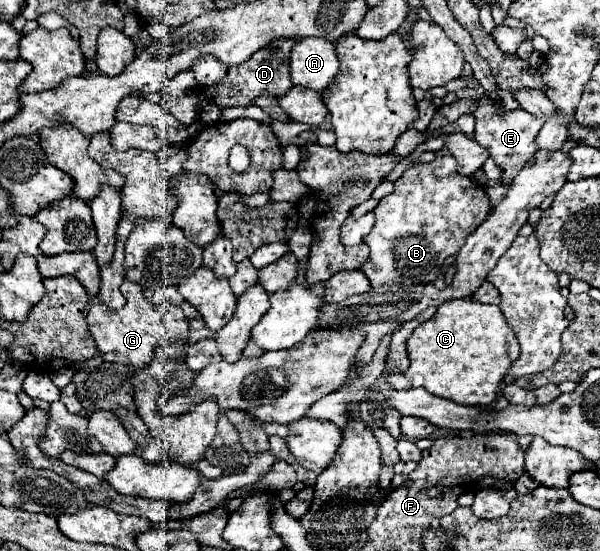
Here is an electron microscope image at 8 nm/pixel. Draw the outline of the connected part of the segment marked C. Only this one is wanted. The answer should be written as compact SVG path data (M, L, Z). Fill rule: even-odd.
M466 297L446 301L432 319L420 323L406 341L406 353L410 359L406 379L412 387L424 387L432 395L460 405L488 407L498 395L508 365L520 355L520 345L498 305L484 305Z

